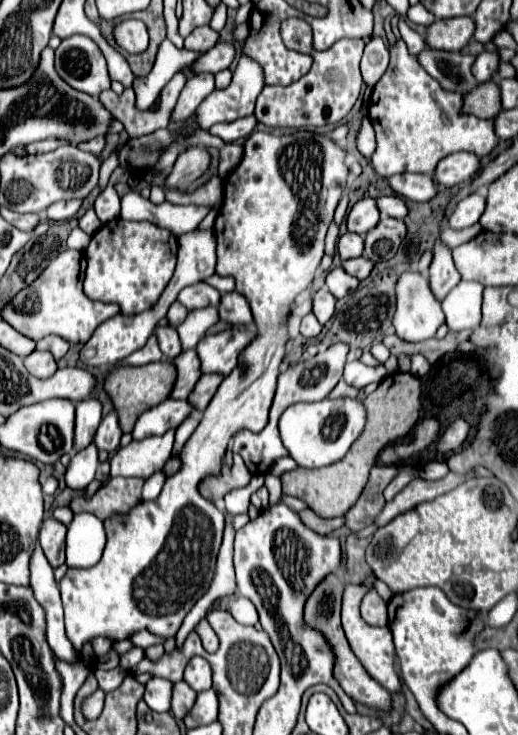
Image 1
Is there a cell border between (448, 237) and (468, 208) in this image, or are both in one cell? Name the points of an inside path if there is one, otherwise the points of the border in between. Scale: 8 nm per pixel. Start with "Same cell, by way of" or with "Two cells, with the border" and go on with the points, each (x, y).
Two cells, with the border (448, 224), (452, 228), (462, 229), (465, 227), (470, 227), (471, 225), (474, 225), (475, 223), (479, 222)

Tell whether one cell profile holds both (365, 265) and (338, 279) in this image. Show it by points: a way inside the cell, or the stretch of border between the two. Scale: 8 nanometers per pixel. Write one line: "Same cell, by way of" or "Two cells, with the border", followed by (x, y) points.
Two cells, with the border (341, 267), (350, 276), (356, 277), (360, 280)

